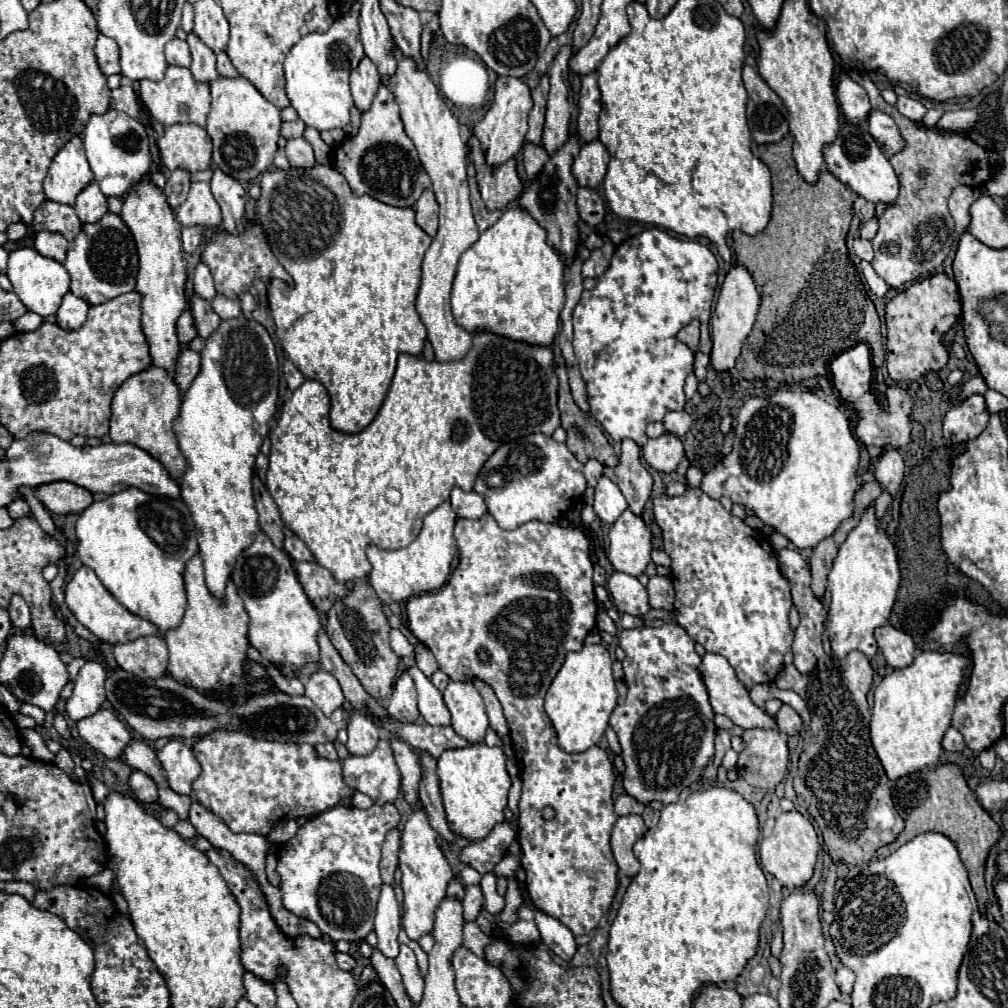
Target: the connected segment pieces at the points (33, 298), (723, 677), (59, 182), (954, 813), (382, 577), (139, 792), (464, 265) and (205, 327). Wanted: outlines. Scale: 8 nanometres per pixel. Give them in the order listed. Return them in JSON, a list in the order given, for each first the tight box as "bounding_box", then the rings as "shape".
[{"bounding_box":[6,247,70,317],"shape":[[[20,247],[20,249],[14,249],[10,253],[6,277],[10,279],[10,283],[14,287],[14,293],[28,307],[28,311],[38,313],[42,317],[54,315],[58,311],[60,303],[62,303],[62,297],[70,291],[70,275],[64,269],[64,265],[54,261],[54,259],[48,259],[48,257],[40,255],[32,247]]]},{"bounding_box":[698,653,776,729],"shape":[[[716,653],[702,655],[698,671],[702,675],[702,681],[704,681],[706,689],[708,689],[708,697],[710,697],[710,705],[712,705],[714,713],[726,715],[728,719],[734,721],[734,725],[740,725],[742,729],[752,729],[752,727],[772,729],[774,727],[776,721],[764,709],[760,709],[752,703],[752,699],[748,697],[746,687],[742,687],[742,683],[738,683],[738,677],[734,675],[734,669],[728,665],[728,661],[722,655],[716,655]]]},{"bounding_box":[44,135,92,205],"shape":[[[76,135],[54,155],[44,179],[44,193],[50,201],[74,205],[76,195],[92,177],[82,139]]]},{"bounding_box":[888,763,1002,905],"shape":[[[946,763],[946,765],[942,765],[938,769],[932,769],[932,771],[912,773],[910,777],[916,777],[916,779],[914,781],[900,779],[892,787],[894,807],[896,807],[898,815],[904,819],[906,827],[896,837],[896,841],[888,845],[888,849],[896,851],[900,845],[904,845],[906,841],[910,841],[916,835],[926,833],[926,831],[936,831],[936,833],[942,833],[942,835],[950,837],[950,841],[960,851],[960,859],[962,859],[962,863],[968,871],[976,901],[978,901],[978,905],[984,905],[986,899],[988,899],[988,893],[986,893],[986,887],[984,887],[984,863],[986,863],[986,857],[988,857],[990,849],[996,845],[996,841],[1002,835],[1000,827],[982,809],[982,805],[974,797],[974,791],[968,787],[968,783],[966,783],[958,765]]]},{"bounding_box":[366,501,458,603],"shape":[[[446,501],[424,517],[422,531],[418,533],[418,537],[408,547],[396,549],[396,551],[386,551],[386,549],[380,549],[376,545],[368,547],[366,555],[368,555],[368,561],[372,563],[370,585],[374,587],[376,595],[384,603],[392,603],[392,601],[400,603],[412,595],[440,589],[446,583],[452,559],[458,551],[456,539],[452,535],[454,521],[456,521],[456,513],[450,507],[450,501]]]},{"bounding_box":[130,771,158,803],"shape":[[[134,771],[130,775],[130,787],[134,791],[134,795],[142,801],[142,803],[154,803],[158,799],[158,787],[154,783],[152,777],[148,777],[142,771]]]},{"bounding_box":[452,207,564,345],"shape":[[[522,207],[506,209],[502,213],[502,217],[492,227],[488,227],[484,233],[480,233],[480,239],[458,261],[458,271],[456,271],[454,287],[452,287],[452,313],[454,313],[456,323],[462,325],[470,333],[476,331],[476,329],[486,329],[486,331],[498,331],[498,335],[510,335],[510,339],[526,339],[526,343],[550,345],[552,339],[554,339],[554,335],[558,333],[558,317],[560,317],[562,307],[564,307],[564,261],[562,261],[560,253],[552,245],[548,245],[548,241],[546,241],[546,229],[540,227],[530,217],[530,213],[526,213]]]},{"bounding_box":[190,293,220,337],"shape":[[[196,293],[190,299],[190,311],[194,315],[194,323],[196,323],[200,337],[210,335],[210,331],[214,331],[214,327],[218,327],[218,323],[220,323],[220,317],[214,313],[210,301],[198,297]]]}]

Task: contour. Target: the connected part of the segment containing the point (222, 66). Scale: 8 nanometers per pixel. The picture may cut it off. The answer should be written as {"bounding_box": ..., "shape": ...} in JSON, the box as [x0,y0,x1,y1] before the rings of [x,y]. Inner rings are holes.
{"bounding_box":[216,51,238,77],"shape":[[[220,51],[220,53],[218,53],[218,63],[216,63],[216,69],[218,69],[218,73],[220,73],[222,77],[234,77],[234,75],[238,75],[236,67],[232,65],[232,61],[228,59],[228,55],[226,55],[224,51]]]}

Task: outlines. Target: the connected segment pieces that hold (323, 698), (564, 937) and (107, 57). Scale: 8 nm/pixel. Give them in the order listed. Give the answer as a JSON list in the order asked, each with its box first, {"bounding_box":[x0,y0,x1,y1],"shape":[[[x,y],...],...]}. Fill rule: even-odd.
[{"bounding_box":[306,671,344,715],"shape":[[[316,671],[306,681],[306,697],[312,699],[324,715],[332,715],[344,701],[338,681],[328,671]]]},{"bounding_box":[534,911,576,959],"shape":[[[536,911],[536,919],[534,921],[538,925],[538,931],[542,935],[544,945],[550,951],[560,955],[562,959],[570,959],[576,953],[574,935],[572,935],[572,931],[562,921],[546,915],[544,911]]]},{"bounding_box":[94,35,120,75],"shape":[[[98,35],[96,45],[94,45],[94,53],[98,59],[98,65],[102,69],[104,75],[114,75],[120,73],[120,61],[118,61],[118,45],[114,39],[106,37],[106,35]]]}]

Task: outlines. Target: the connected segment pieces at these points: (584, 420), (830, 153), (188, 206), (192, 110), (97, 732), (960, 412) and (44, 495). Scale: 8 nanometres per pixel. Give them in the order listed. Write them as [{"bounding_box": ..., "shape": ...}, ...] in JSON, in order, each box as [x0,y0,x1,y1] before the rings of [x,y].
[{"bounding_box":[556,367,618,467],"shape":[[[556,367],[556,375],[560,379],[558,389],[558,407],[560,407],[560,419],[562,427],[566,429],[566,445],[574,453],[574,457],[580,463],[586,463],[588,459],[596,459],[606,467],[616,467],[618,457],[604,437],[598,423],[588,415],[582,413],[582,409],[576,405],[570,387],[568,387],[568,375],[564,367]]]},{"bounding_box":[824,123,900,207],"shape":[[[842,123],[836,141],[824,149],[824,159],[826,159],[826,167],[830,169],[830,173],[836,175],[856,195],[872,203],[886,203],[888,207],[896,203],[898,187],[900,187],[898,177],[888,157],[882,153],[880,145],[872,139],[866,127],[854,127],[854,125]]]},{"bounding_box":[176,181,222,227],"shape":[[[202,181],[192,183],[188,199],[178,207],[176,217],[184,227],[186,225],[204,225],[204,227],[220,225],[222,213],[210,191],[210,183],[202,183]]]},{"bounding_box":[140,65,212,127],"shape":[[[168,65],[162,81],[150,81],[150,79],[140,81],[140,99],[150,111],[150,115],[164,127],[174,125],[174,123],[196,123],[204,127],[206,117],[210,113],[212,97],[210,97],[210,85],[196,81],[188,67]]]},{"bounding_box":[78,709,132,759],"shape":[[[98,709],[94,715],[78,721],[80,737],[110,759],[122,755],[126,743],[132,739],[128,727],[108,709]]]},{"bounding_box":[944,395,990,443],"shape":[[[972,395],[966,401],[960,401],[950,407],[944,417],[944,437],[952,443],[976,439],[984,431],[988,417],[990,413],[986,411],[984,397]]]},{"bounding_box":[34,481,92,515],"shape":[[[52,481],[34,487],[34,495],[56,515],[82,513],[92,503],[92,493],[70,481]]]}]

